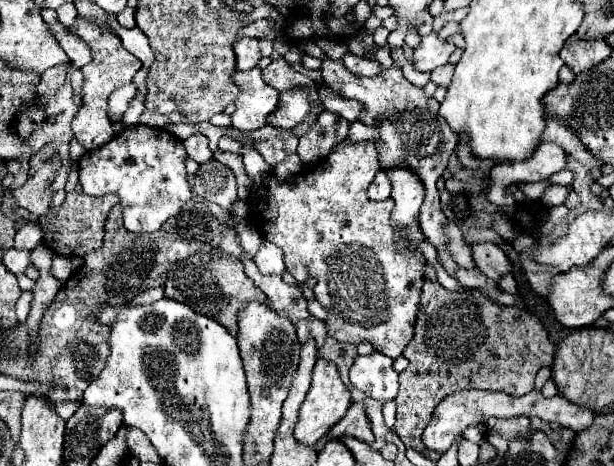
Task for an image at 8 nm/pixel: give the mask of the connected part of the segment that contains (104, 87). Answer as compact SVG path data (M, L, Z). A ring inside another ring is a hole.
M81 16L75 18L73 26L75 26L75 34L81 40L85 40L85 44L89 46L93 60L87 66L81 68L81 72L83 72L83 84L81 84L83 106L75 114L75 118L71 122L71 128L73 128L73 134L75 134L77 142L81 146L85 146L85 150L95 150L95 148L101 148L103 144L107 144L113 138L111 122L107 118L107 96L115 88L131 82L135 72L141 68L141 62L123 48L119 36L113 34L111 30L107 30L107 28L87 20L87 18L81 18Z

